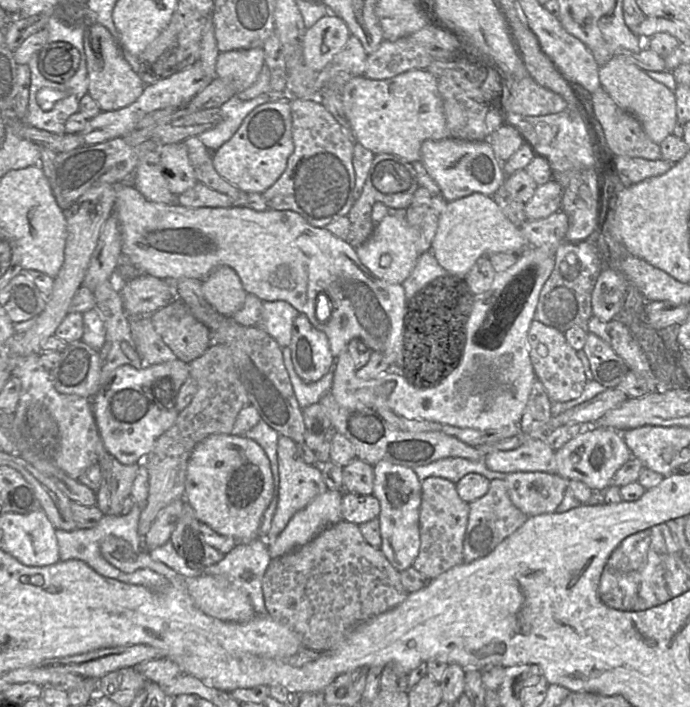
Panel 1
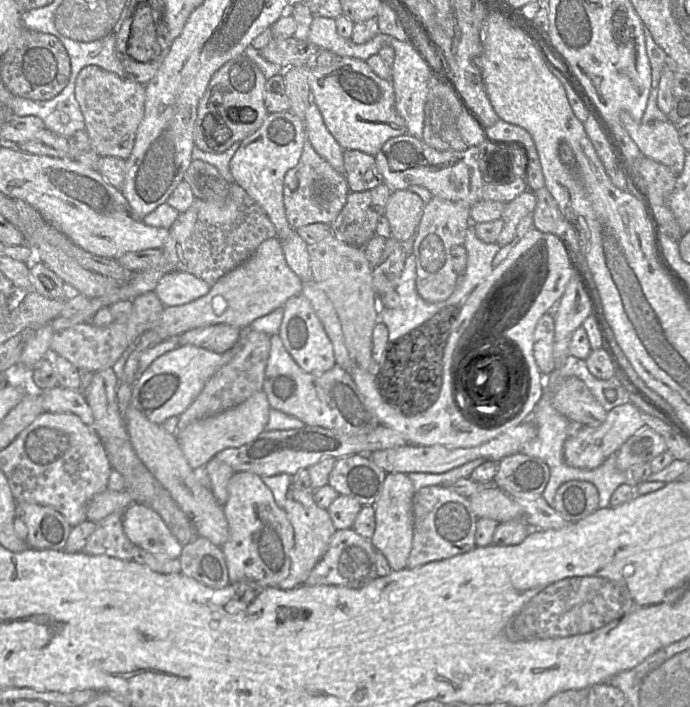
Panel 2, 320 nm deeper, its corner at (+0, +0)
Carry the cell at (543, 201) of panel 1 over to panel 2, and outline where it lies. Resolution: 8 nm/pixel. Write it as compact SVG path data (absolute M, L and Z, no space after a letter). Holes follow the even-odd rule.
M526 190L506 204L501 217L503 228L497 239L500 246L512 242L516 236L516 228L520 220L529 214L533 214L536 207L536 195L534 192Z

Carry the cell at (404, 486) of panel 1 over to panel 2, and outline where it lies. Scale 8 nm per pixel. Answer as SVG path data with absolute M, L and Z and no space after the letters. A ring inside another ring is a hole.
M387 473L380 496L374 503L375 531L371 543L386 558L391 570L407 566L413 540L413 497L416 489L405 473Z

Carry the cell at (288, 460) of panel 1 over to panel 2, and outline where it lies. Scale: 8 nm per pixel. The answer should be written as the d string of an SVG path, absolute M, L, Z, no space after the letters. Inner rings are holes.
M291 486L283 509L294 530L294 546L291 551L289 574L277 587L290 590L305 584L314 566L326 553L336 529L327 509L321 508L315 503L313 491L301 490Z

